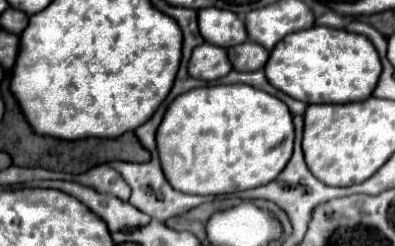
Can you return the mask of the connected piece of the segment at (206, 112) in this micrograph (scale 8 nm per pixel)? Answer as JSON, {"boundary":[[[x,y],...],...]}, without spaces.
{"boundary":[[[251,85],[199,87],[173,99],[157,129],[155,141],[161,169],[173,189],[191,195],[233,193],[265,185],[283,171],[293,153],[293,121],[283,101],[269,97],[269,93],[261,93]]]}

